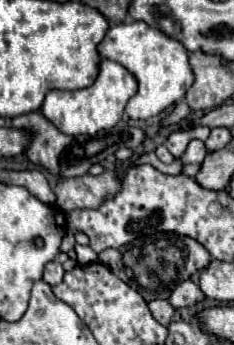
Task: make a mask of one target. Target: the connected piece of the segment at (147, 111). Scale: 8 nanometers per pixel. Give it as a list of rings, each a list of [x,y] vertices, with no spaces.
[[[144,21],[120,23],[106,31],[98,45],[98,53],[104,59],[112,59],[124,65],[138,81],[136,95],[126,103],[126,115],[132,119],[148,119],[172,107],[182,99],[192,85],[192,69],[188,67],[188,51],[176,39],[170,39],[162,31],[148,27]]]

